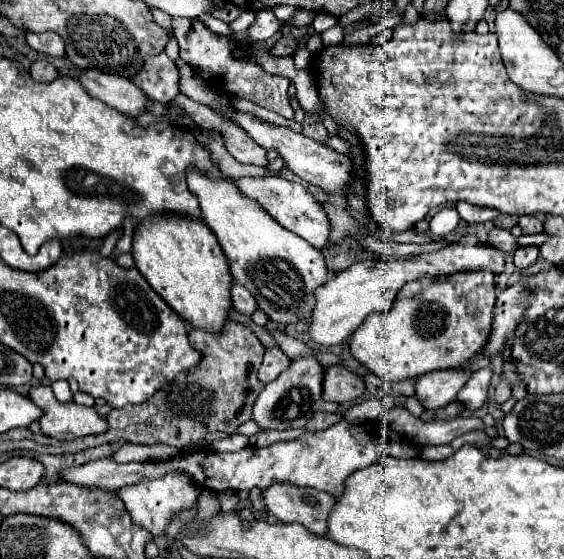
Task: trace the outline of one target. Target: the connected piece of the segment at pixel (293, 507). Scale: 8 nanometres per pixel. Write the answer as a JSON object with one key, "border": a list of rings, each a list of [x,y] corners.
{"border":[[[272,484],[262,490],[264,506],[284,524],[302,524],[310,532],[326,536],[326,518],[334,496],[294,484]]]}

